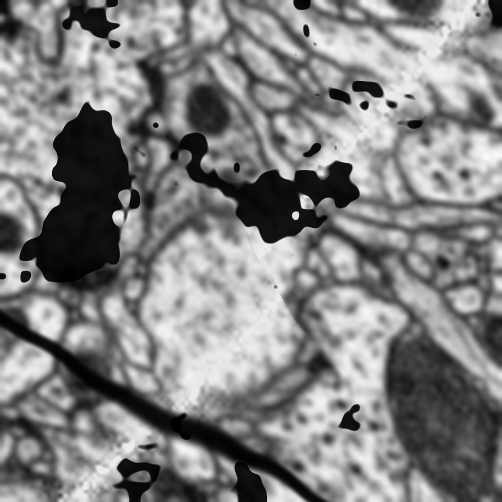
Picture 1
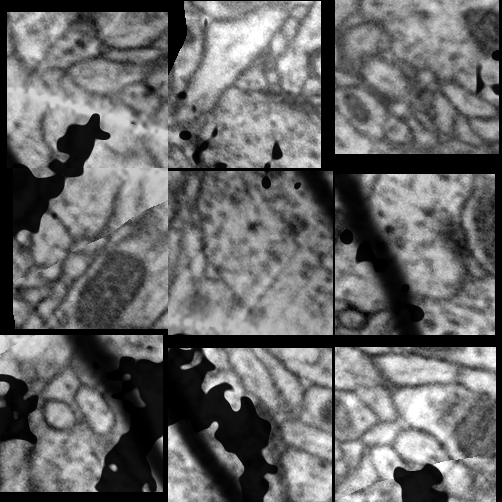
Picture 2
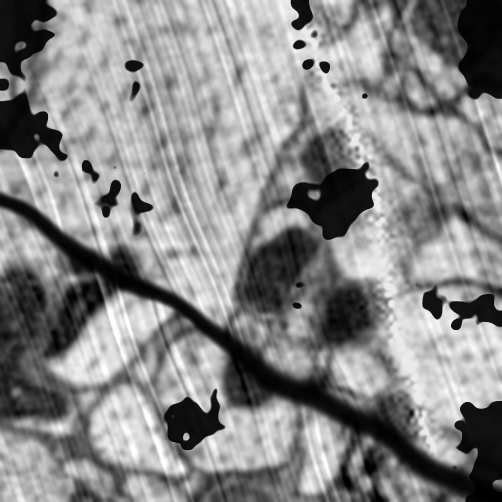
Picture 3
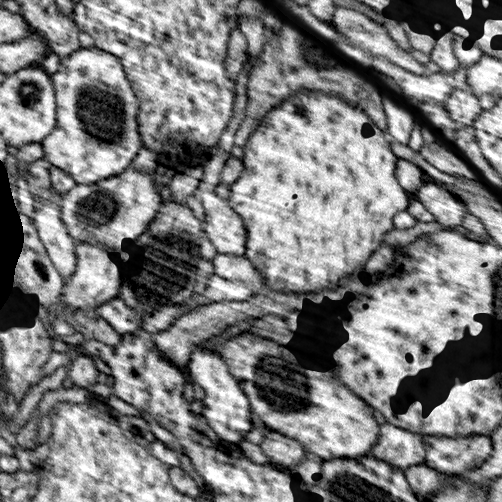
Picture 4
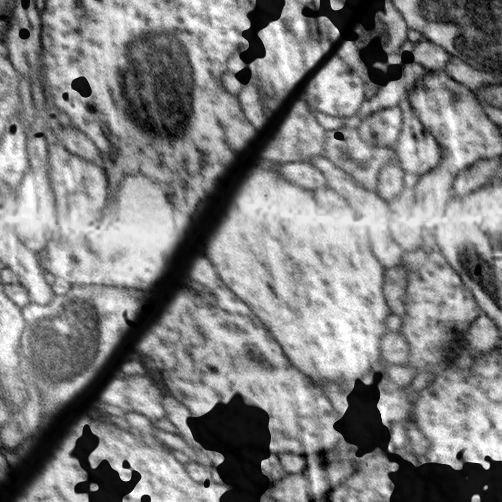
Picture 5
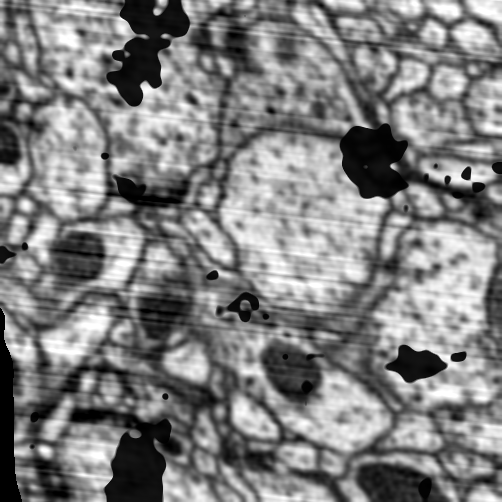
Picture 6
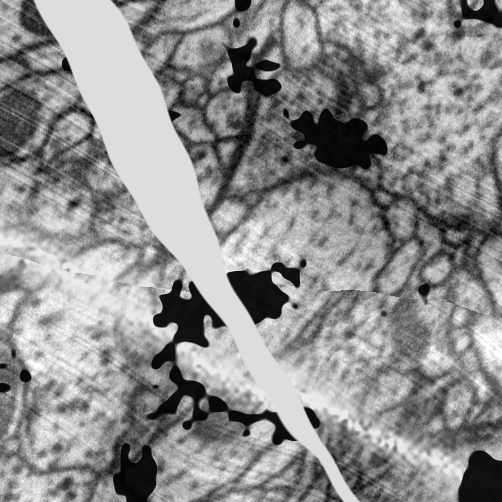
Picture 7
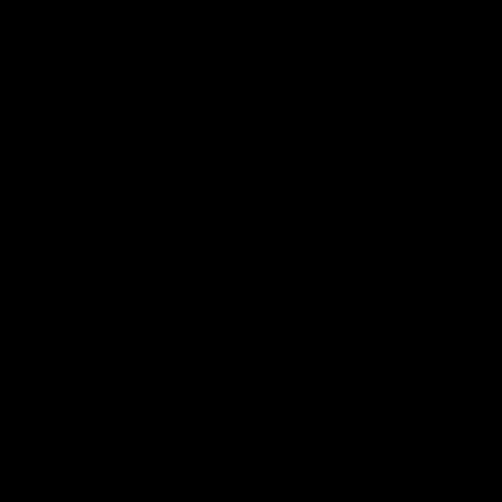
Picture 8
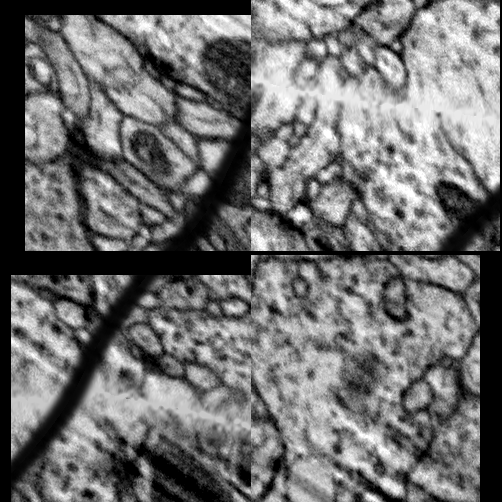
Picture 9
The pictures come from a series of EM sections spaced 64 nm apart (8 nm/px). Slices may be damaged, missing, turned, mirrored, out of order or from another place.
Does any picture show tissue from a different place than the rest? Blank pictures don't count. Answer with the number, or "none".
3

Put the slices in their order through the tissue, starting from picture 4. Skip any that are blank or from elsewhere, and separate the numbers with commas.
4, 1, 6, 7, 2, 9, 5

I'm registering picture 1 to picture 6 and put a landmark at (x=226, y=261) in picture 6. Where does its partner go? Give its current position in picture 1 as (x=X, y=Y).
(x=142, y=361)

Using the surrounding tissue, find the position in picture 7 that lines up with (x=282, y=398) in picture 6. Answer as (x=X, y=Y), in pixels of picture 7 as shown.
(x=240, y=442)

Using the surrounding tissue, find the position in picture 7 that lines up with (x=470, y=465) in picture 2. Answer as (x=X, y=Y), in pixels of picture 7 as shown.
(x=64, y=160)

